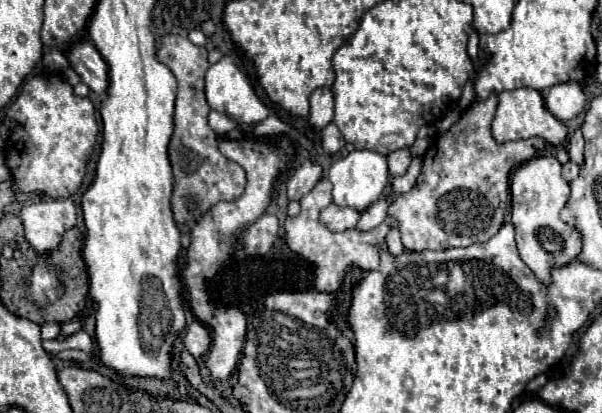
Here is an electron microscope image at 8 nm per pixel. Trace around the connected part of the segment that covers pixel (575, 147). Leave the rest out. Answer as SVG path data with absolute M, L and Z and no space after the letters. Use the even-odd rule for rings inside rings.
M579 129L573 131L573 135L569 137L569 157L573 163L581 165L583 163L583 145L585 145L585 139L581 135Z

